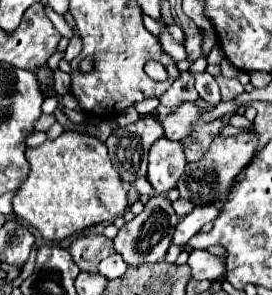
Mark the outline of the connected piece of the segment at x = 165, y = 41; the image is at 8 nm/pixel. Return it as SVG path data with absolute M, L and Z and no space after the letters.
M164 27L162 33L158 35L158 41L160 41L162 51L164 51L166 55L170 55L174 61L182 61L182 59L186 59L186 49L184 49L184 45L178 43L178 41L174 41L174 39L170 37L170 33L166 31L166 27Z

